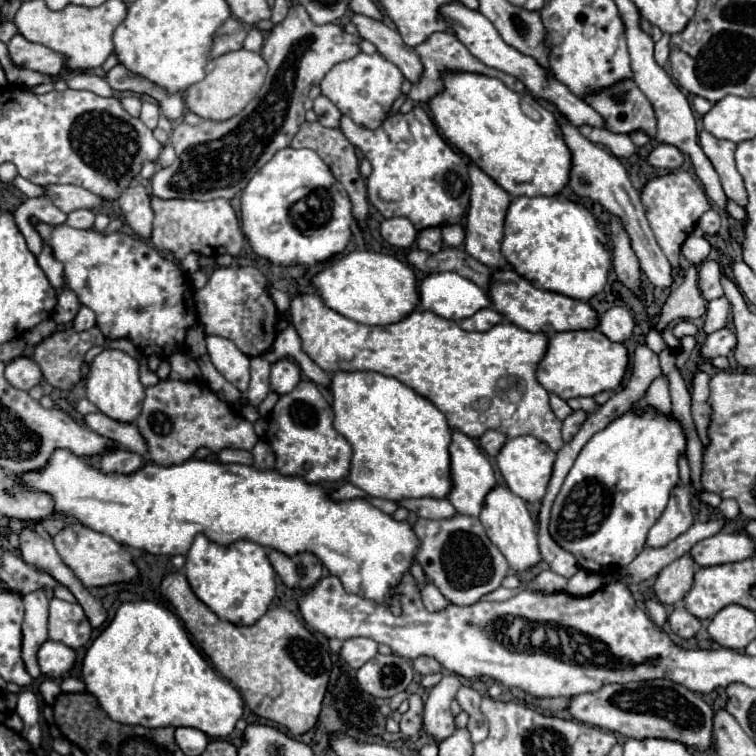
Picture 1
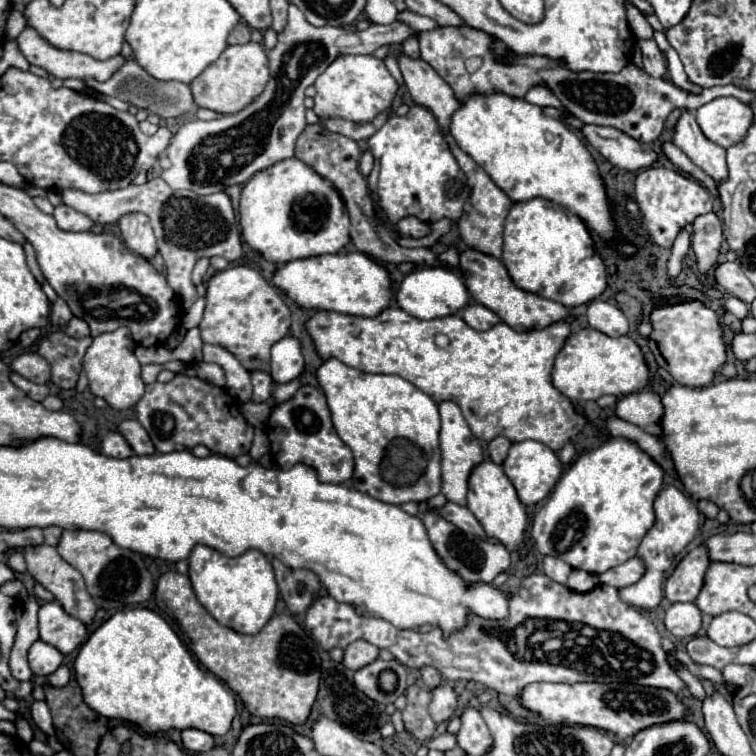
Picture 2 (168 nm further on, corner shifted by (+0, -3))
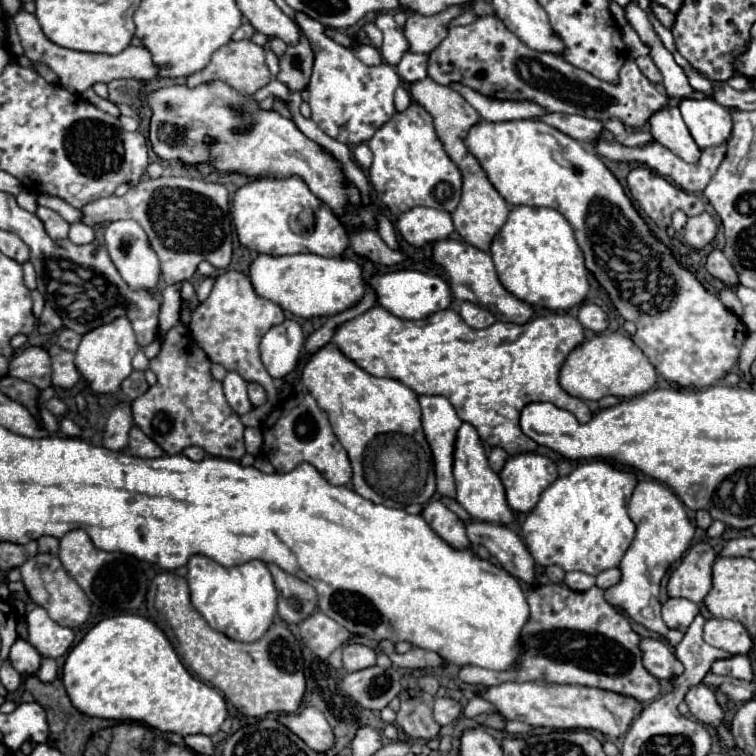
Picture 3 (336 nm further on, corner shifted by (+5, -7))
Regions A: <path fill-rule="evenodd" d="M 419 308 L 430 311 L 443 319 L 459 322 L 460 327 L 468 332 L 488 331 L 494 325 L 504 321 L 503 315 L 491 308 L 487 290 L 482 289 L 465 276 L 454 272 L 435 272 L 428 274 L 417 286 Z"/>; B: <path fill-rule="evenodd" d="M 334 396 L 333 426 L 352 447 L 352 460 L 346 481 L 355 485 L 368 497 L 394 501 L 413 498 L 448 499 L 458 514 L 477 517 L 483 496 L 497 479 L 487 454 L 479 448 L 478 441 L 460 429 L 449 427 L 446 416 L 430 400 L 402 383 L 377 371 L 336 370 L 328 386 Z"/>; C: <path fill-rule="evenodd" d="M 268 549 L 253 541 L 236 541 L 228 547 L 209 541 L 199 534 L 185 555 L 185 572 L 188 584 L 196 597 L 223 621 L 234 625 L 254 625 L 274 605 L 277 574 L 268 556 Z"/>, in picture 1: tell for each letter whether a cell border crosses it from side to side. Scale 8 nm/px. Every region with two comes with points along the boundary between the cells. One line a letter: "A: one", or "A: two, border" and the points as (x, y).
A: two, border (490, 306), (480, 308), (459, 322)
B: two, border (449, 427), (450, 439), (447, 451), (449, 455), (450, 487), (447, 497)
C: one

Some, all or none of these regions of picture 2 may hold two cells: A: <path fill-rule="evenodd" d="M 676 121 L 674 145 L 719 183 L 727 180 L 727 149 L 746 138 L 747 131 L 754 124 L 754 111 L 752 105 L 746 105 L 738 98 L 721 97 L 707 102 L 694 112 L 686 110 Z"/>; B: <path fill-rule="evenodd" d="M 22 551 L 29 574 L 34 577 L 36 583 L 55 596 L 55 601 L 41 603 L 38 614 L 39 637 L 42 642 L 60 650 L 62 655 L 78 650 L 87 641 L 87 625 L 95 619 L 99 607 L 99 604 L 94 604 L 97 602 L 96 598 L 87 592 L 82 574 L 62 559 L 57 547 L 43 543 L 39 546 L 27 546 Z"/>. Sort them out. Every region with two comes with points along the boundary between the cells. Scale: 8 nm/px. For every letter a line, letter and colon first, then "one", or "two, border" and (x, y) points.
A: two, border (694, 112), (695, 120), (701, 131), (709, 139), (726, 149)
B: two, border (55, 601), (66, 612), (77, 617), (86, 625)

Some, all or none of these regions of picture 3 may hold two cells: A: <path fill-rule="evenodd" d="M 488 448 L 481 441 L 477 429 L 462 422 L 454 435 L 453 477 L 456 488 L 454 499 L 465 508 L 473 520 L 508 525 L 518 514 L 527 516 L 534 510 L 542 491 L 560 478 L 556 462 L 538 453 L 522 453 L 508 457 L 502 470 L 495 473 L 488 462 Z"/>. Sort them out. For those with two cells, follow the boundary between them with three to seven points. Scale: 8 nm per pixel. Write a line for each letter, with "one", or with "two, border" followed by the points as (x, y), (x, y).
A: two, border (498, 473), (497, 475), (504, 488), (506, 503), (516, 514)

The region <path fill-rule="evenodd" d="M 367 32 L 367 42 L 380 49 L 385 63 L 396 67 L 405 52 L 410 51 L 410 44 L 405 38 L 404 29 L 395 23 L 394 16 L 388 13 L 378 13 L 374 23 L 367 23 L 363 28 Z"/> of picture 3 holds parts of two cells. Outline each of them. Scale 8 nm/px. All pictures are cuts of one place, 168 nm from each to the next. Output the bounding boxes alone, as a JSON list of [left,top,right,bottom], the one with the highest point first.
[[374,13,410,67],[362,23,382,49]]

